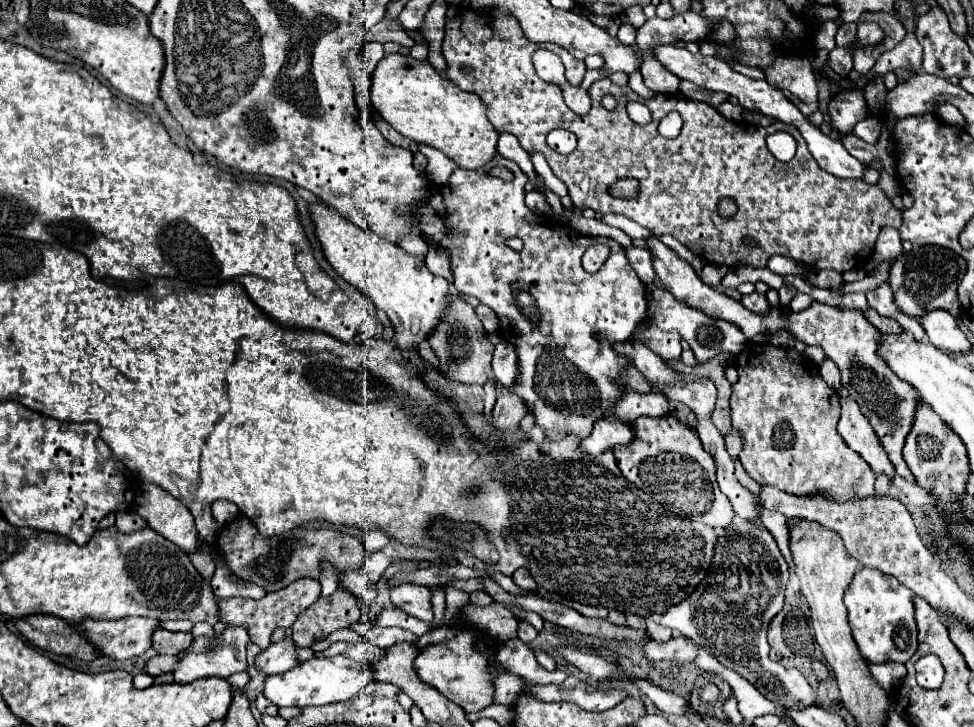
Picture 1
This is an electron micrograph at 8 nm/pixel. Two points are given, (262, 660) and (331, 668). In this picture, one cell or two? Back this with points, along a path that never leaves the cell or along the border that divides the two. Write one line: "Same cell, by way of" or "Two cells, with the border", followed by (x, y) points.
Two cells, with the border (266, 676), (286, 673), (294, 669), (298, 664), (304, 663), (316, 656)

